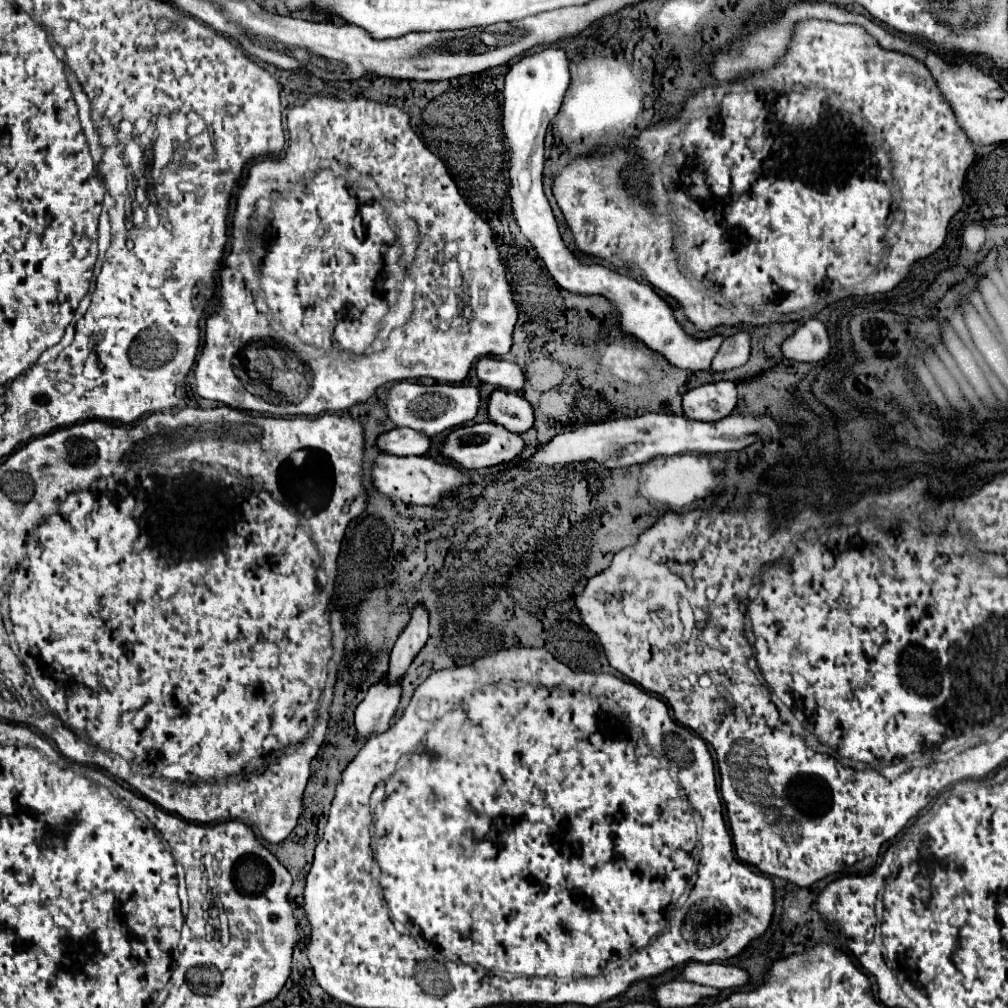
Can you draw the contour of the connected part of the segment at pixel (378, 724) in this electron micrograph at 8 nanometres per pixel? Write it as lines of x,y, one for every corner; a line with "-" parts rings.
400,682
374,684
366,698
356,708
356,736
358,740
366,742
372,736
378,736
390,728
390,720
398,708
400,700

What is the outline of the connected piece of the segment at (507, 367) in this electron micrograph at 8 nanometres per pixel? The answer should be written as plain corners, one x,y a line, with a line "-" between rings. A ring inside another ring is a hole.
484,356
476,362
476,376
484,384
494,384
494,386
506,388
510,392
520,390
524,386
524,374
516,364
488,358
488,356

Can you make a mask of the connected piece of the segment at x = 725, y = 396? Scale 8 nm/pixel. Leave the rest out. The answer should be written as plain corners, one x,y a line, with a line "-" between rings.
730,380
702,384
684,394
684,414
692,420
714,422
726,418
736,406
736,384

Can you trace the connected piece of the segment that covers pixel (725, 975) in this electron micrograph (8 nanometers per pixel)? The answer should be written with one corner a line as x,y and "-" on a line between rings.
688,962
680,974
682,980
710,986
710,988
738,988
748,982
748,974
736,966
726,966
726,964
702,964
702,962

